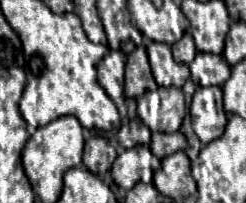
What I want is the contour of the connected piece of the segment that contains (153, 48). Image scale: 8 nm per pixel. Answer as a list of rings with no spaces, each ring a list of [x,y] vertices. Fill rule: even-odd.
[[[145,40],[149,62],[151,62],[151,71],[155,82],[159,86],[175,86],[181,88],[187,78],[189,78],[189,68],[187,64],[177,64],[171,56],[171,46]]]

